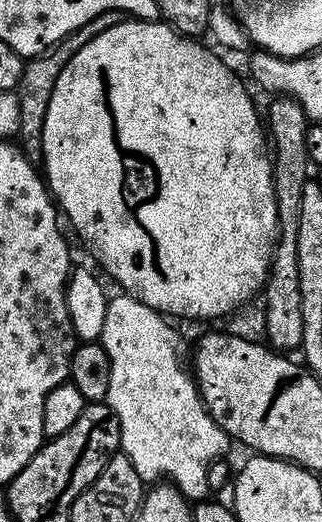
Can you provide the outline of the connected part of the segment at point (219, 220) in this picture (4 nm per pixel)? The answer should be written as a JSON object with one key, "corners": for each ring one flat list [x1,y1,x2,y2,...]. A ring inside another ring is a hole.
{"corners":[[127,20,100,32,68,64,64,64,64,72,56,80,56,88,52,88,52,100,48,100,48,116,44,116,44,128,42,129,42,160,44,167,44,178,48,183,48,189,61,213,68,221,74,225,74,230,86,241,88,249,94,253,94,258,119,282,121,289,132,298,138,298,144,304,148,304,152,309,158,311,163,316,175,314,178,318,218,318,229,316,238,306,242,306,265,287,267,277,270,272,270,260,274,257,274,243,278,236,278,213,276,212,276,196,274,195,274,185,272,184,272,154,268,149,268,138,264,133,264,122,253,107,253,100,248,92,245,91,244,81,238,79,236,75,228,70,216,58,209,45,201,46,201,41,188,38,185,34,179,34,173,30,165,21,162,20]]}

